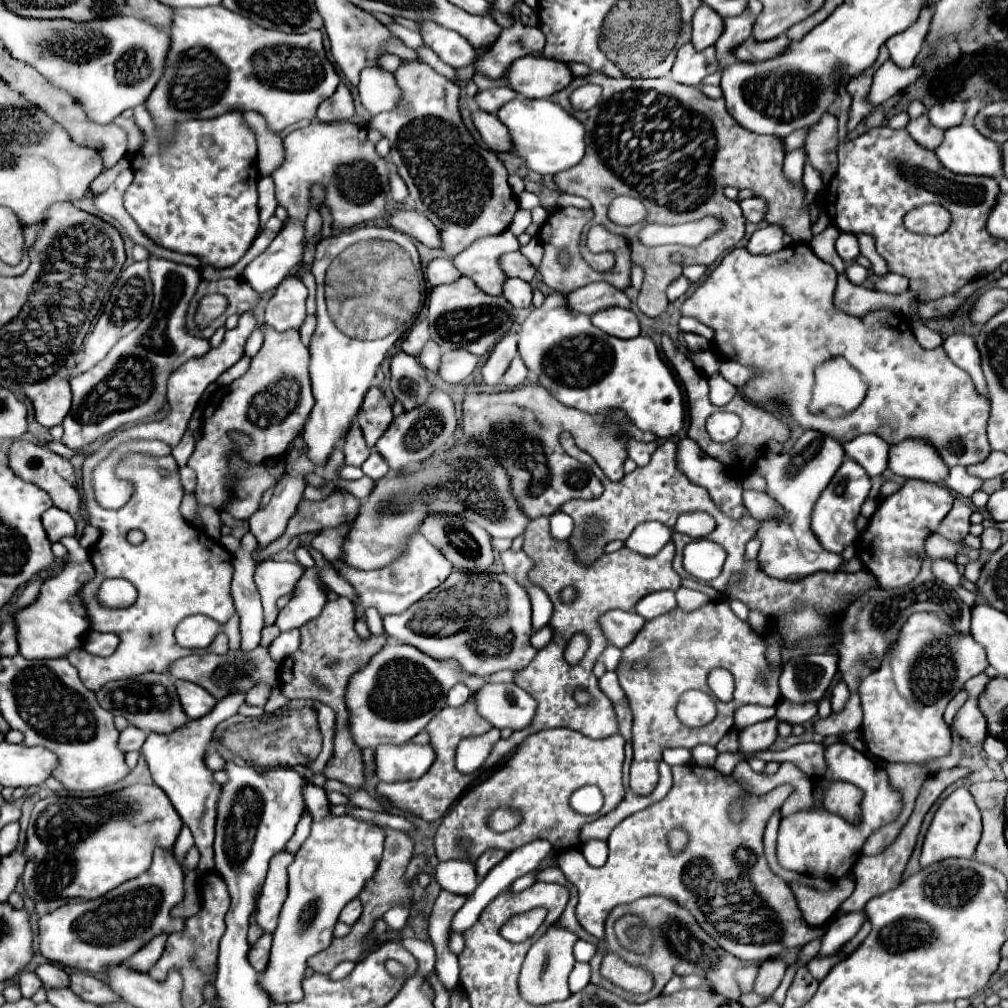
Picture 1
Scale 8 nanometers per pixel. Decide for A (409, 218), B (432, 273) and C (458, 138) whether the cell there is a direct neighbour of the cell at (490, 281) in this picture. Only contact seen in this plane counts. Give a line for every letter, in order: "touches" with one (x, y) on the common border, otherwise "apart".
A: apart
B: touches (456, 267)
C: touches (477, 239)

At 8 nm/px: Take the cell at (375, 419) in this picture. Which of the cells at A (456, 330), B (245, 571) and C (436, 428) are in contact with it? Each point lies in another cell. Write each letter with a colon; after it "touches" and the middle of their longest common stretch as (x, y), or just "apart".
A: apart
B: apart
C: touches (383, 433)

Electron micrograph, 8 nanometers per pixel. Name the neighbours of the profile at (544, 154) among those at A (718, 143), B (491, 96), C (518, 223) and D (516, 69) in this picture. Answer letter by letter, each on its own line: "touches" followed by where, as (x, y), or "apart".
A: touches (583, 137)
B: touches (506, 103)
C: apart
D: touches (532, 98)

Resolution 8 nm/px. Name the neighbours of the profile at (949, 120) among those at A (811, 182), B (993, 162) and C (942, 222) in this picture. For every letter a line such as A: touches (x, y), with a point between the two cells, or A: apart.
A: apart
B: touches (954, 126)
C: apart

